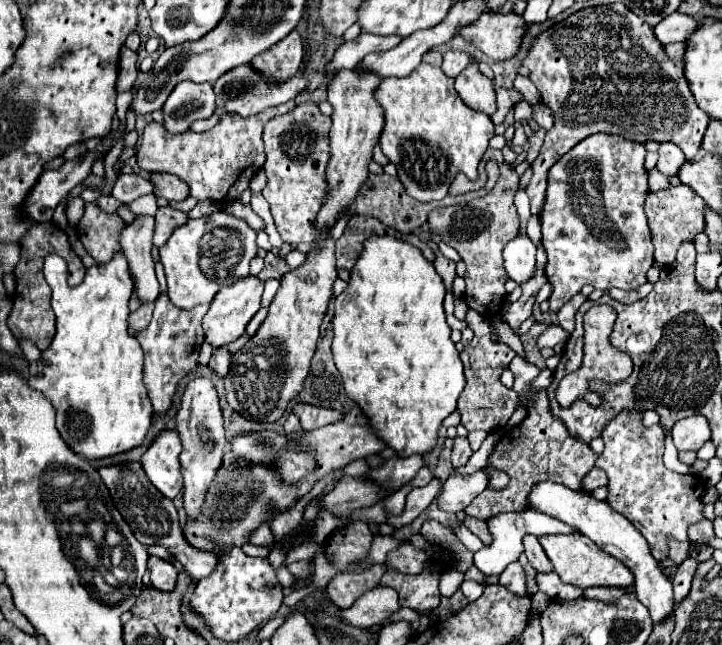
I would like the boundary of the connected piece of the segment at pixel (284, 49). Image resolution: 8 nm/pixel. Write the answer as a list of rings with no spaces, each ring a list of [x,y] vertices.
[[[292,31],[280,43],[272,45],[268,51],[256,55],[250,61],[250,65],[274,81],[284,81],[298,73],[302,55],[304,55],[304,47],[302,47],[300,35],[296,31]]]

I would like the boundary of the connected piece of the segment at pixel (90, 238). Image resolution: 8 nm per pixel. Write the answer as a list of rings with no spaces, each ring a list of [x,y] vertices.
[[[89,202],[84,217],[76,225],[80,241],[96,263],[108,263],[112,253],[119,251],[115,230],[123,226],[123,220],[116,213],[102,211],[95,202]]]

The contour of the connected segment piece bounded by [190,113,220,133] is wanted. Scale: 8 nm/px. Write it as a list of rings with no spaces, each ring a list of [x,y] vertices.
[[[214,113],[210,118],[208,119],[201,119],[196,120],[193,122],[190,126],[190,129],[196,133],[207,131],[208,129],[211,129],[218,123],[220,119],[220,115],[217,113]]]

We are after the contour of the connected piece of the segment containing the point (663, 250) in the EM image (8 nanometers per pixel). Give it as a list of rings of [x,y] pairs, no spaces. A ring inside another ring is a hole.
[[[678,185],[678,187],[668,187],[658,193],[648,193],[646,199],[646,215],[652,227],[652,241],[656,245],[654,259],[658,265],[668,265],[672,259],[676,259],[676,251],[684,239],[694,239],[700,231],[706,229],[704,221],[704,199],[692,191],[688,185]]]

